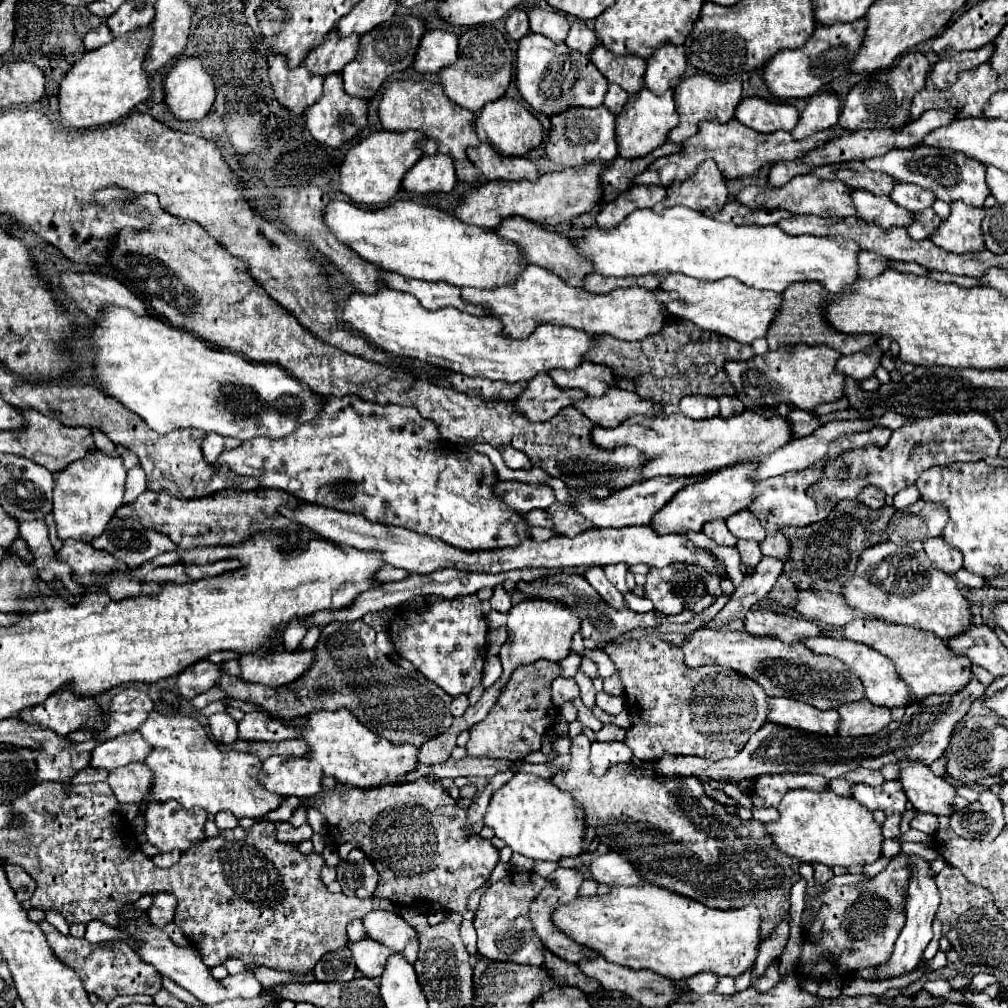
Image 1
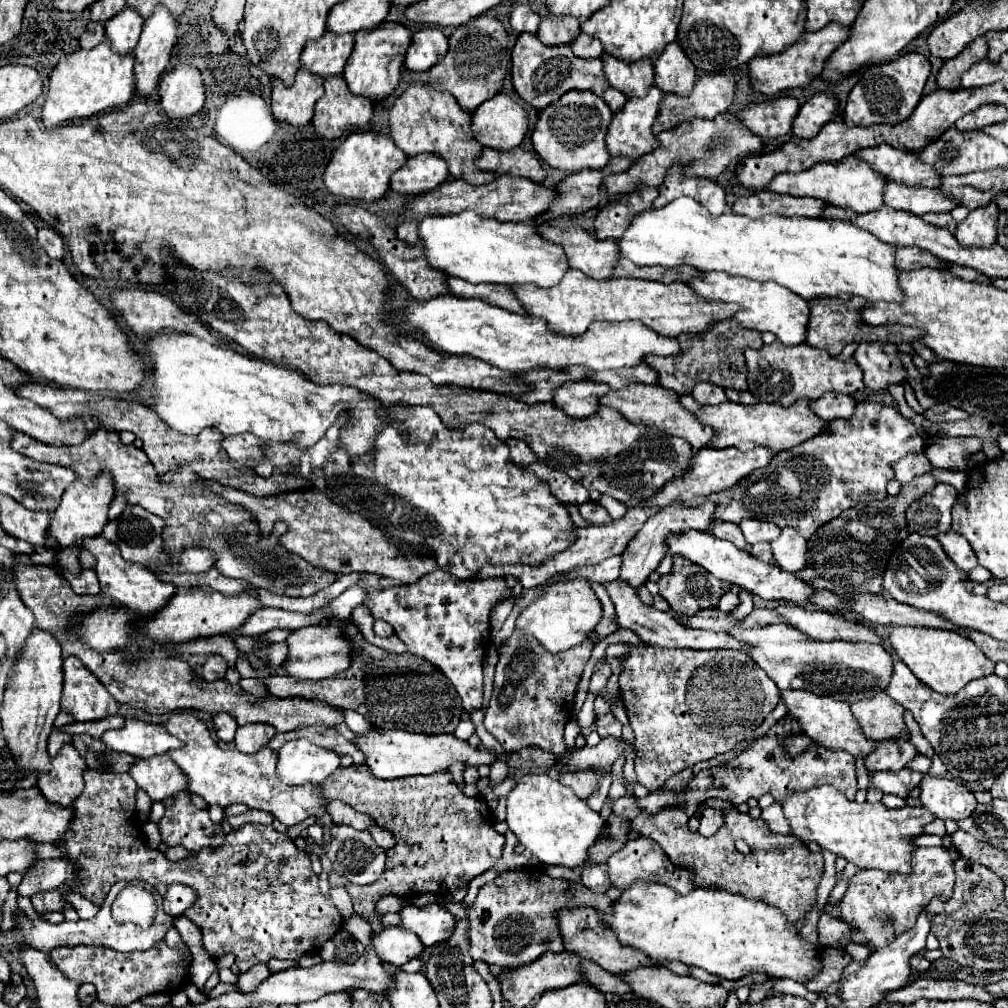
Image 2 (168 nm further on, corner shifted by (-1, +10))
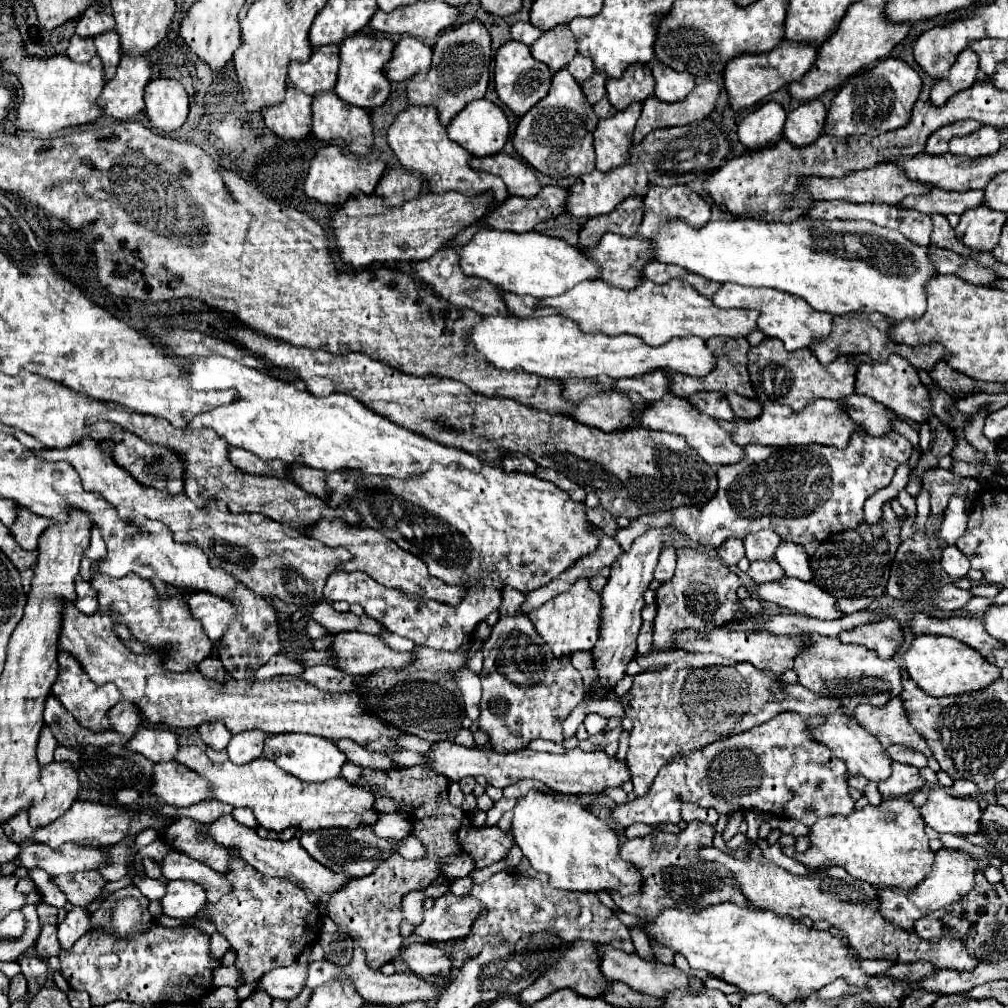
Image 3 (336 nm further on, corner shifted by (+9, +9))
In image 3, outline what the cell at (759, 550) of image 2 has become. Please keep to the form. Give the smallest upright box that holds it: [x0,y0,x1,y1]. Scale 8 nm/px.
[747,559,785,583]

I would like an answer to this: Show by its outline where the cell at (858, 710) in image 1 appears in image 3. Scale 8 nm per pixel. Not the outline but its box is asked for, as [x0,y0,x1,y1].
[855,697,933,757]

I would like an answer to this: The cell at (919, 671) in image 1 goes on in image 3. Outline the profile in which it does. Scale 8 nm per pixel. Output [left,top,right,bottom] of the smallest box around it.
[905,635,1001,697]

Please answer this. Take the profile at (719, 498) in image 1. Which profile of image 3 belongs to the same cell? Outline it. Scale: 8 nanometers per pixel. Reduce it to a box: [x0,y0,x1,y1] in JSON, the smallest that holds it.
[589,527,673,697]

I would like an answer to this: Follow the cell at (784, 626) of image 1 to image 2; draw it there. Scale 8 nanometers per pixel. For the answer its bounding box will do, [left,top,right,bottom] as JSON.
[773,604,879,642]

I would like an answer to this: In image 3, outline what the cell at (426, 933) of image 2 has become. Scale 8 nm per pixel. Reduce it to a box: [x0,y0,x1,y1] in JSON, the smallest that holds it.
[415,891,485,943]

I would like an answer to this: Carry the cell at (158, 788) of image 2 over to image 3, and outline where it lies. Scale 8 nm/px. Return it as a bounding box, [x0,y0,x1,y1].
[149,761,213,807]

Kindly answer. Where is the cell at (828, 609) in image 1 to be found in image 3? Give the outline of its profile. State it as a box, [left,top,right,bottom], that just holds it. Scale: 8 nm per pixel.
[911,613,1005,657]

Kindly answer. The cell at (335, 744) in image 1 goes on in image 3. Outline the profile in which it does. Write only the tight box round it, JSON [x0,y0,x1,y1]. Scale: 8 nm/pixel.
[425,743,631,793]

